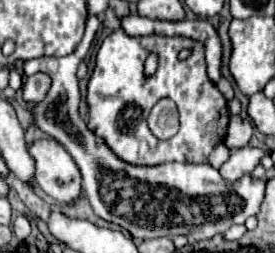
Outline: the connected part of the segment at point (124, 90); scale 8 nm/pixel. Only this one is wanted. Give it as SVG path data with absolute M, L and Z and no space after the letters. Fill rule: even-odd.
M116 29L112 35L104 39L104 43L98 49L96 65L88 81L88 127L94 131L96 137L104 139L104 143L126 163L132 165L160 165L168 161L180 161L180 163L206 163L210 151L222 143L226 127L228 127L228 107L224 95L216 89L214 83L210 83L206 75L206 61L204 61L204 47L198 41L186 39L186 37L130 37L122 29ZM182 49L190 49L190 57L186 61L178 61L178 53ZM150 53L158 55L158 71L152 77L144 77L144 61ZM162 97L170 97L180 111L180 131L166 141L160 141L154 137L154 133L148 129L148 109L156 105Z

